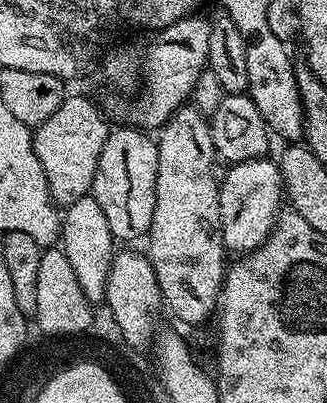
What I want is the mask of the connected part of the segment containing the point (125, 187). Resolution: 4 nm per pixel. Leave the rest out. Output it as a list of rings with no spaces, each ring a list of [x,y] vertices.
[[[124,124],[110,129],[107,144],[103,144],[103,152],[99,152],[99,164],[95,168],[95,180],[91,196],[103,208],[103,216],[107,216],[107,228],[111,228],[114,239],[141,238],[148,235],[151,228],[151,216],[155,216],[155,176],[157,175],[157,143],[146,131]]]

